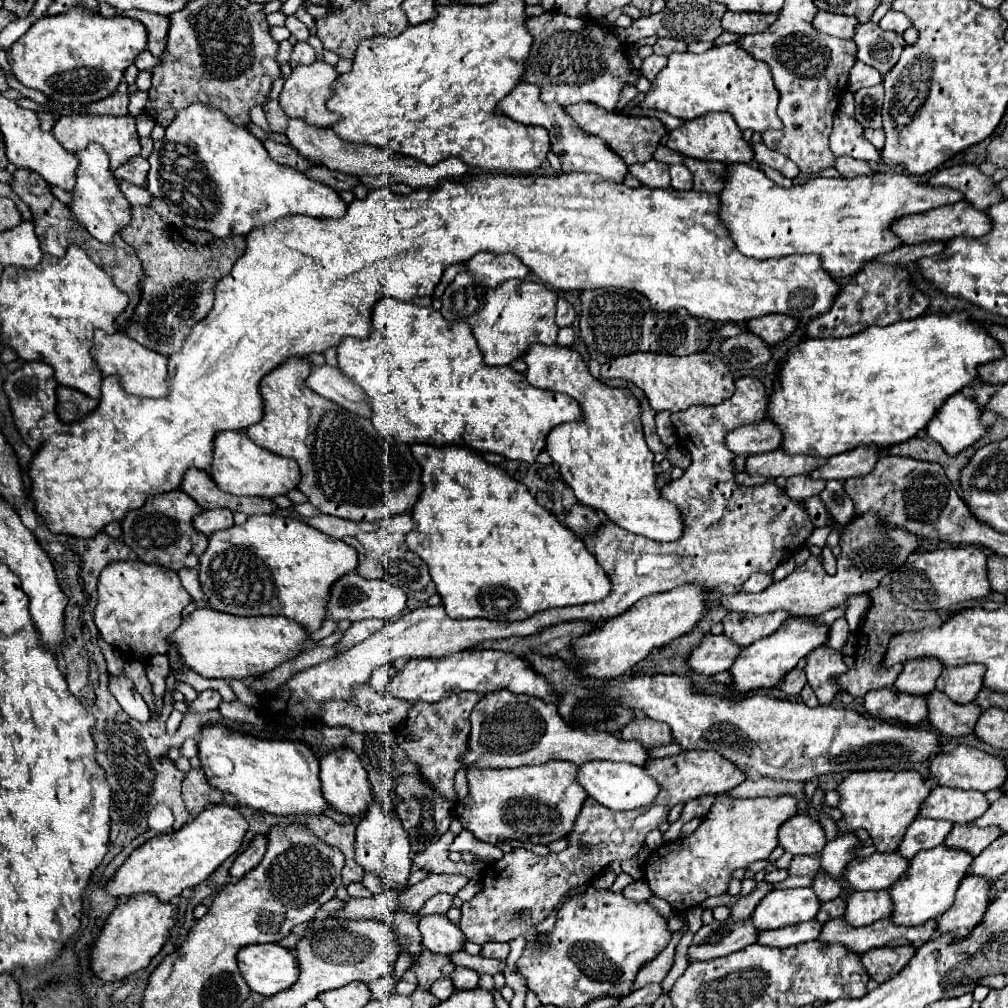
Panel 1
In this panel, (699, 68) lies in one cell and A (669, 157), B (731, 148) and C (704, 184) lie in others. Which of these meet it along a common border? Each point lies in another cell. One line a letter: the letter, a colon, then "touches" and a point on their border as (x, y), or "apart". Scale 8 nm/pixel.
A: apart
B: touches (717, 111)
C: apart

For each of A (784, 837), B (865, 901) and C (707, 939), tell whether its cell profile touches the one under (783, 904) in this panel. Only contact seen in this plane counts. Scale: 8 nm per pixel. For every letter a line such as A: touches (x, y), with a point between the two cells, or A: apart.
A: apart
B: apart
C: touches (754, 925)

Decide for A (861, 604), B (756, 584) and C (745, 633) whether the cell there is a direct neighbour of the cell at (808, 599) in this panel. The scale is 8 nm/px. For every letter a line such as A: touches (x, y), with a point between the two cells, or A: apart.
A: touches (854, 593)
B: touches (756, 591)
C: touches (760, 615)

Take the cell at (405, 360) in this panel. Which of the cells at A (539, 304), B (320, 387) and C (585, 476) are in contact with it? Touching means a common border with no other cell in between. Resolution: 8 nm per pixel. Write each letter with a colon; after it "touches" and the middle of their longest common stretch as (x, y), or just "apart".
A: touches (475, 340)
B: touches (357, 387)
C: touches (561, 393)

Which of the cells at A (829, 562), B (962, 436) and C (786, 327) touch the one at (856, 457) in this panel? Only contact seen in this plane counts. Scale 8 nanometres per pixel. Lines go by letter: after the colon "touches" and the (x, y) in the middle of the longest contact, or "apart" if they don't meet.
A: apart
B: apart
C: apart

